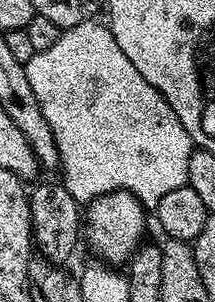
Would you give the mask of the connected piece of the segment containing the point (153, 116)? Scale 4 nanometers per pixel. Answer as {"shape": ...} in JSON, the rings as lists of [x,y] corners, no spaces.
{"shape":[[[82,19],[75,27],[64,30],[59,35],[59,39],[55,39],[54,45],[47,47],[47,51],[34,53],[32,59],[27,61],[24,66],[31,89],[35,92],[35,99],[43,111],[43,119],[47,119],[47,123],[51,127],[51,135],[55,137],[55,143],[59,147],[59,159],[61,160],[59,173],[65,176],[63,184],[67,191],[71,191],[71,195],[78,203],[88,203],[108,193],[127,192],[133,193],[135,199],[139,199],[142,205],[156,207],[159,199],[163,199],[163,195],[175,191],[175,187],[186,185],[189,179],[191,155],[195,148],[194,143],[187,135],[183,123],[179,123],[175,111],[171,111],[171,107],[163,99],[163,95],[159,91],[155,91],[155,87],[151,87],[151,83],[147,83],[147,79],[143,79],[143,75],[139,75],[139,71],[135,71],[131,59],[127,59],[127,55],[123,55],[123,50],[119,47],[119,43],[115,43],[115,35],[109,29],[108,24],[101,22],[100,25],[97,21]]]}

